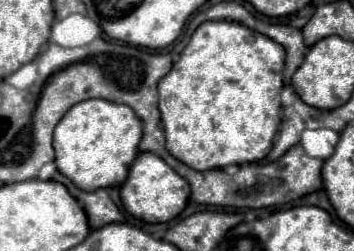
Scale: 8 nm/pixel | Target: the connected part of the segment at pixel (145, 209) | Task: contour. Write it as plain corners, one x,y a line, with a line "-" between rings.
139,153
129,169
129,177
121,187
121,201
127,213
147,223
167,223
175,219
187,205
189,185
155,153

